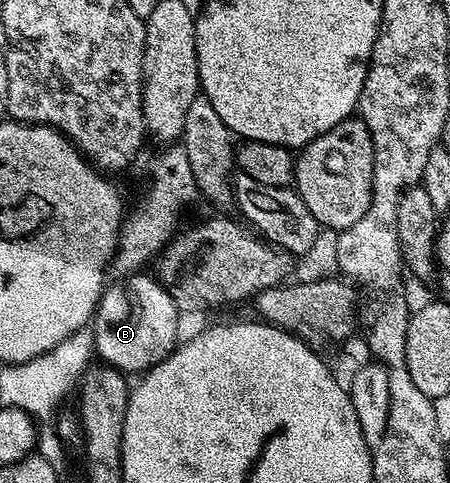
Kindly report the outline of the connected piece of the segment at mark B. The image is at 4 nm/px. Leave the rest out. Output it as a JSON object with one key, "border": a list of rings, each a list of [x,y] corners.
{"border":[[[147,274],[125,276],[108,283],[93,317],[96,357],[106,367],[124,374],[149,371],[153,365],[162,362],[181,340],[178,306],[158,278],[143,275]]]}

